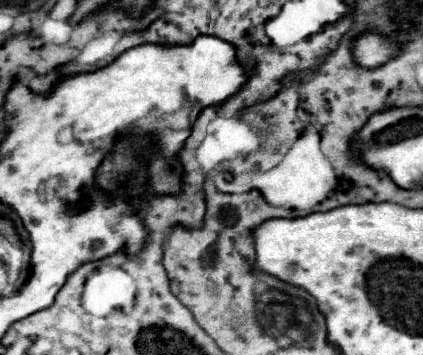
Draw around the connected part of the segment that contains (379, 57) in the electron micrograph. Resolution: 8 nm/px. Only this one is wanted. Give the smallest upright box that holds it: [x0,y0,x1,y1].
[354,33,398,69]

